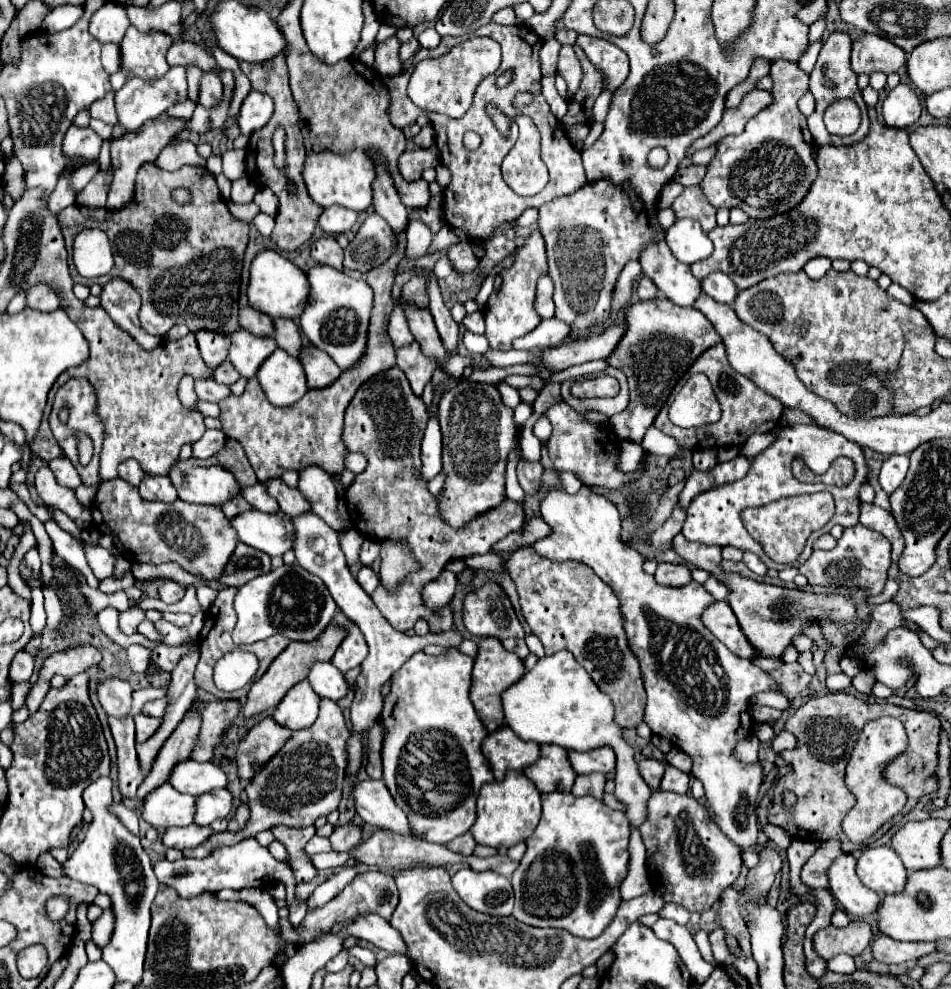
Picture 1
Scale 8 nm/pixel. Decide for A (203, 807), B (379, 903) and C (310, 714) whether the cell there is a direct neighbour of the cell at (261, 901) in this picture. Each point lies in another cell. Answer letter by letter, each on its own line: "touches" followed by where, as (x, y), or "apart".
A: apart
B: touches (281, 928)
C: apart

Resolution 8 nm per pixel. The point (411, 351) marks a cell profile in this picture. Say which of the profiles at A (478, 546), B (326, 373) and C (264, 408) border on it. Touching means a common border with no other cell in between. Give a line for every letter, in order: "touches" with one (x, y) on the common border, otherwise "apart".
A: touches (408, 381)
B: apart
C: touches (394, 357)

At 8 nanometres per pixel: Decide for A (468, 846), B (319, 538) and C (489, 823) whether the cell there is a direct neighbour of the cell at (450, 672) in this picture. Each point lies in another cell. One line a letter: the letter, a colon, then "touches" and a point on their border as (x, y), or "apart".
A: touches (457, 837)
B: touches (404, 663)
C: touches (476, 803)

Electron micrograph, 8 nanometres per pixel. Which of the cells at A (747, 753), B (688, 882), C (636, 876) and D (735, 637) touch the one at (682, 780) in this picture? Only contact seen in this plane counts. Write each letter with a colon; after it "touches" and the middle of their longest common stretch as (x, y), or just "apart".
A: apart
B: touches (673, 791)
C: apart
D: apart

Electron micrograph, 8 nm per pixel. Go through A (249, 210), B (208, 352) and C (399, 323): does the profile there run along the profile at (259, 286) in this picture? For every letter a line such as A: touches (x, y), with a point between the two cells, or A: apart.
A: apart
B: apart
C: apart

